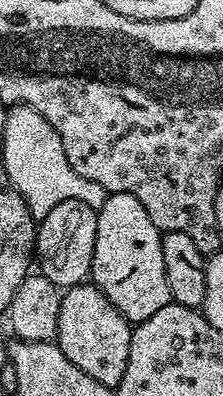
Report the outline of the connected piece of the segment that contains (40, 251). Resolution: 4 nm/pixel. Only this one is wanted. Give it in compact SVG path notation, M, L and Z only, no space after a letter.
M64 199L45 212L37 225L34 254L39 275L62 290L83 283L91 275L96 238L97 209L80 199Z

